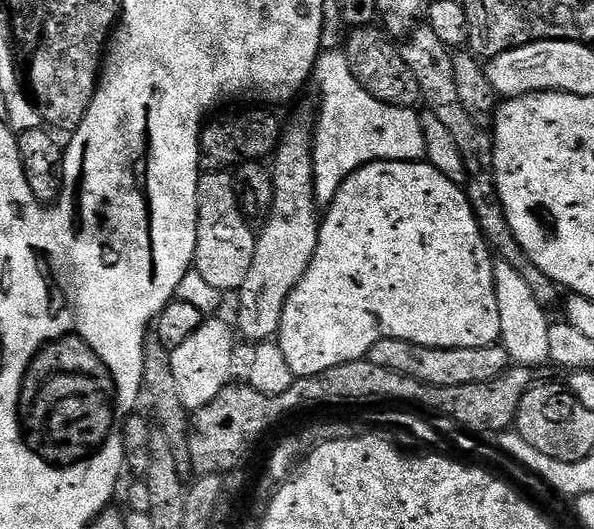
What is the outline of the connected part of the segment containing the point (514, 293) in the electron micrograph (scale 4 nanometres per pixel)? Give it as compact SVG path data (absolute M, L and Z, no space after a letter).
M498 260L494 263L494 287L496 304L500 304L500 345L510 353L511 363L531 368L549 363L552 318L546 315L549 314L547 307L536 300L532 288L528 288L528 280L511 263Z

